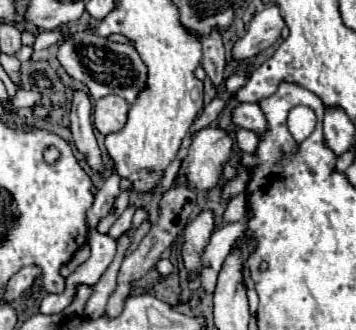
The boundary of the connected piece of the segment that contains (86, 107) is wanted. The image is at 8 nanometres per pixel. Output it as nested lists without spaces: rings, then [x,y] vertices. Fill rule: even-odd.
[[[78,89],[74,91],[72,107],[70,107],[70,123],[72,123],[74,143],[76,143],[78,151],[84,153],[88,167],[98,175],[104,175],[106,167],[104,167],[102,151],[100,151],[96,137],[94,137],[92,103],[90,103],[90,97],[84,91],[78,91]]]

